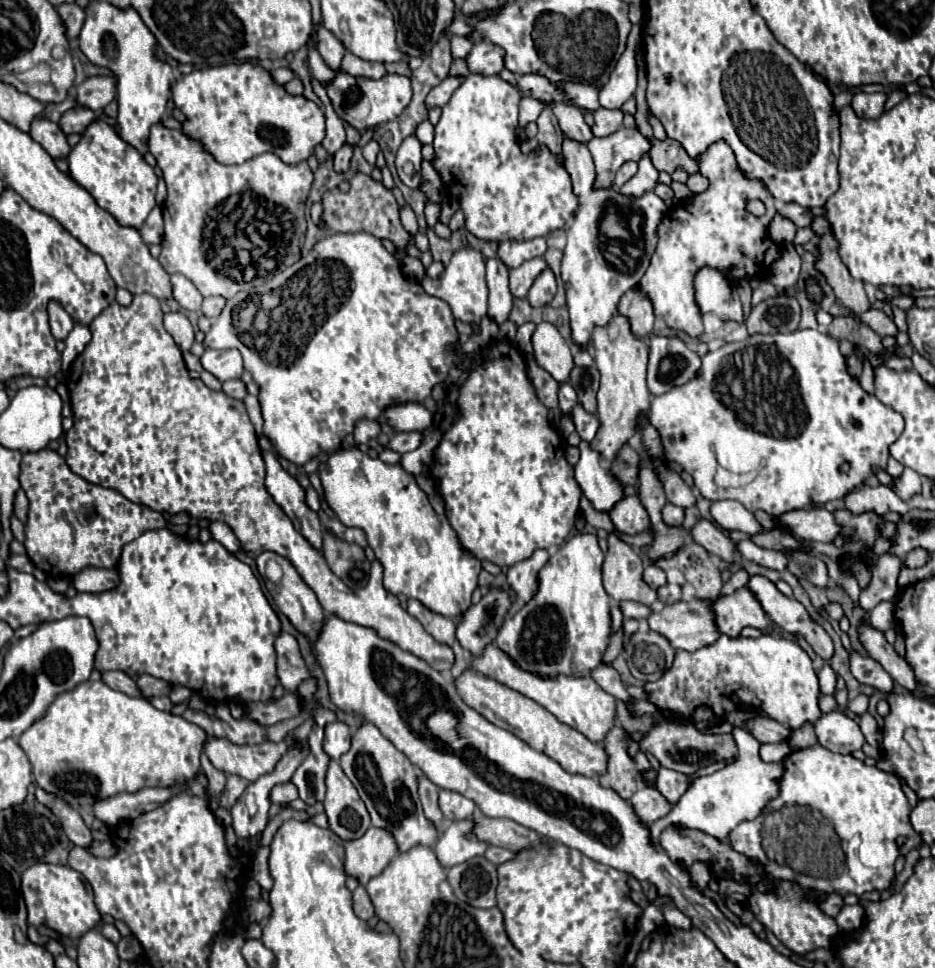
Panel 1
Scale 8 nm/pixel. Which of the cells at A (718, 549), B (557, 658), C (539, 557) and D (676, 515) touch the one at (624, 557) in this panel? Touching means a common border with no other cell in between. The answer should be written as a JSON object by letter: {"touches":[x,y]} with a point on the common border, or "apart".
{"A":"apart","B":{"touches":[602,579]},"C":"apart","D":"apart"}

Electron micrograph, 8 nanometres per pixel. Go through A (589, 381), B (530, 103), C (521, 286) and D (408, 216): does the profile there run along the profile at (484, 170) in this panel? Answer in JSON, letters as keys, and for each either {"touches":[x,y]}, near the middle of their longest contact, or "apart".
{"A":"apart","B":{"touches":[518,110]},"C":"apart","D":"apart"}

